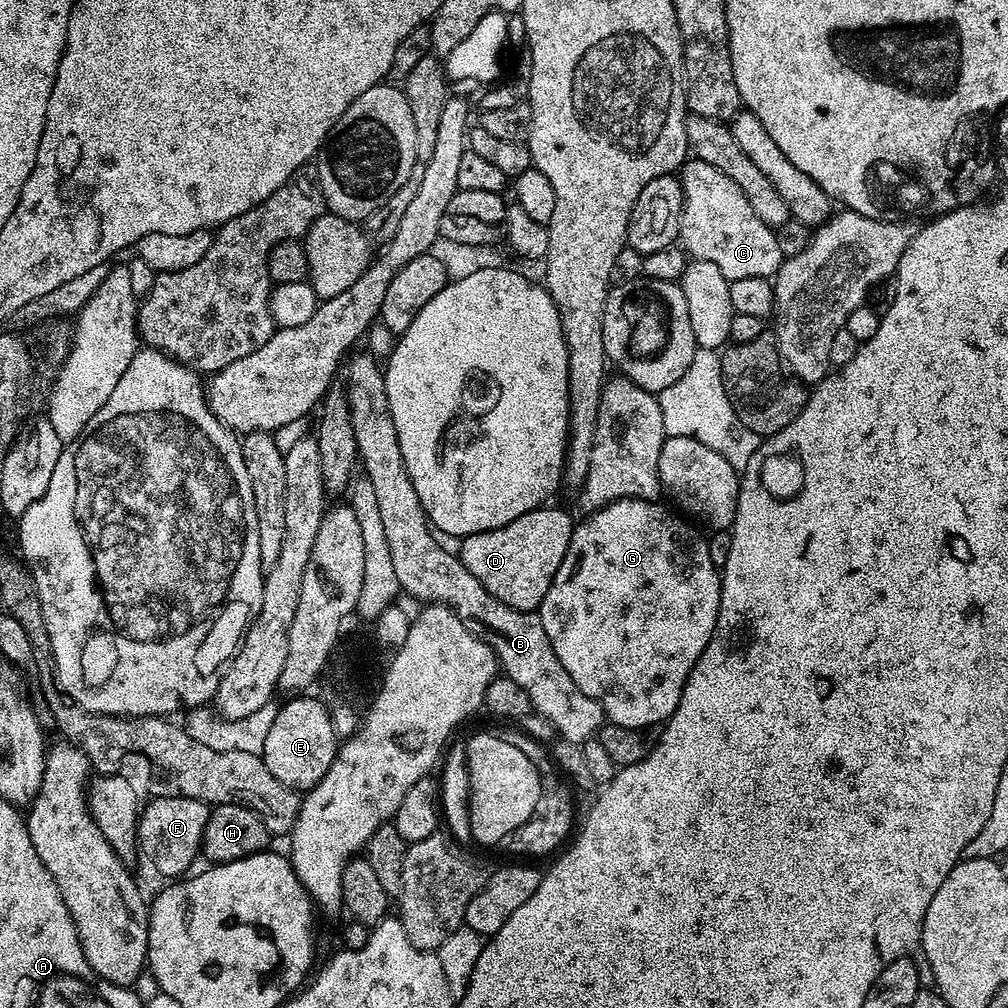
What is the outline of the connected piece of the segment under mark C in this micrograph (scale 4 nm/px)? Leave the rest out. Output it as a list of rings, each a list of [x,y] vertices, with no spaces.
[[[695,158],[684,161],[678,179],[684,195],[678,240],[685,253],[693,260],[714,262],[730,282],[742,278],[775,277],[786,258],[782,250],[778,250],[774,229],[754,214],[750,202],[746,202],[746,194],[742,194],[722,170]]]

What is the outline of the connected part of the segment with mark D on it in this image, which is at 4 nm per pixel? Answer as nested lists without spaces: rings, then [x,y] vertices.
[[[548,507],[535,508],[506,526],[470,534],[460,541],[459,557],[466,570],[470,570],[494,598],[514,610],[536,612],[539,609],[570,546],[574,519],[560,508]]]

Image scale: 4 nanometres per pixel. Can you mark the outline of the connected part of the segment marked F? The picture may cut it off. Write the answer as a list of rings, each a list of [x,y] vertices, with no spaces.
[[[157,796],[141,807],[136,826],[139,851],[168,878],[180,878],[189,871],[188,867],[201,855],[204,831],[208,821],[209,805],[194,798],[181,796]]]

